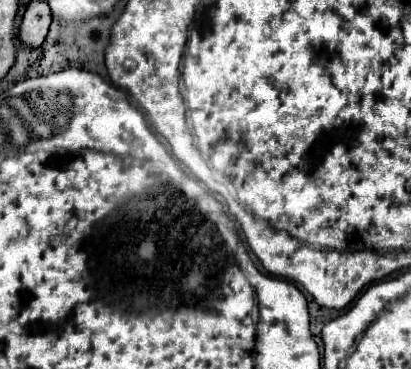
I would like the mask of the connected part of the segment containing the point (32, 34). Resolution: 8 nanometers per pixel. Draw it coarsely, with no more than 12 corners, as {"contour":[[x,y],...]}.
{"contour":[[32,1],[22,19],[20,39],[40,47],[52,21],[46,3]]}

